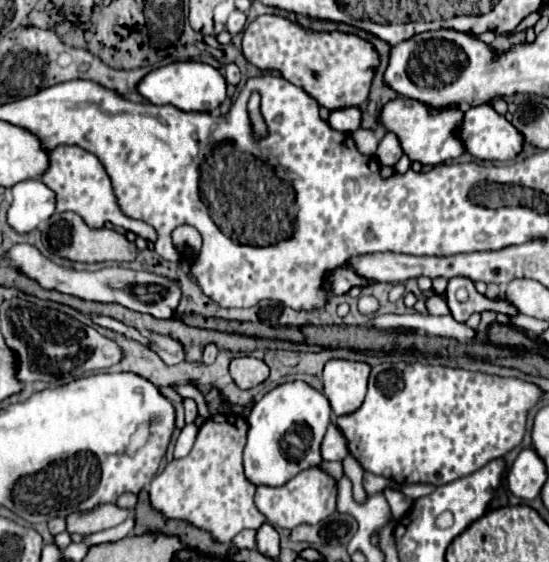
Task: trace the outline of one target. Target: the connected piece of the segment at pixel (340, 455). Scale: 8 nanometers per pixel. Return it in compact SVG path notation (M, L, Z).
M333 422L329 424L327 434L325 434L325 440L321 444L321 456L327 462L337 462L337 460L343 460L345 456L349 456L345 436L341 434L341 430Z

